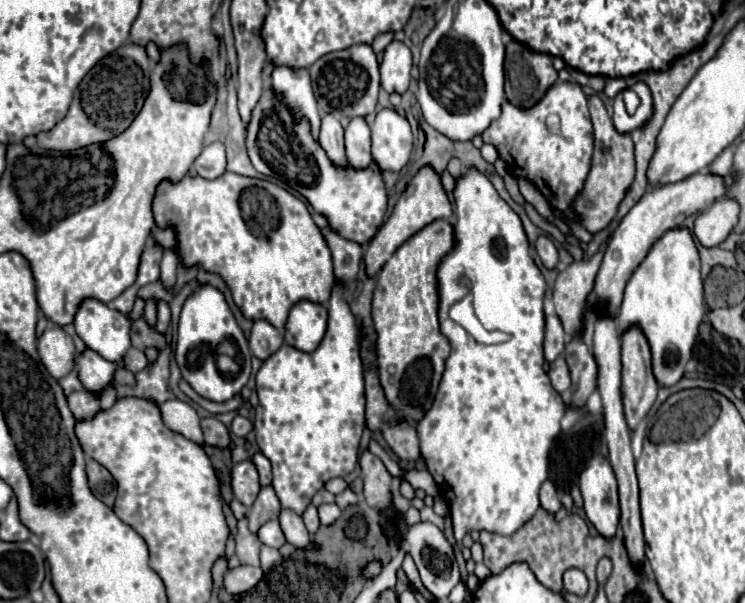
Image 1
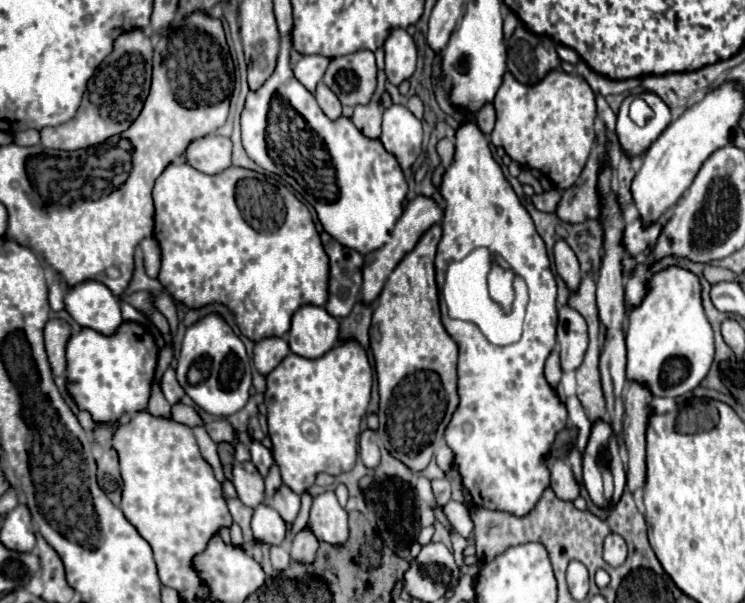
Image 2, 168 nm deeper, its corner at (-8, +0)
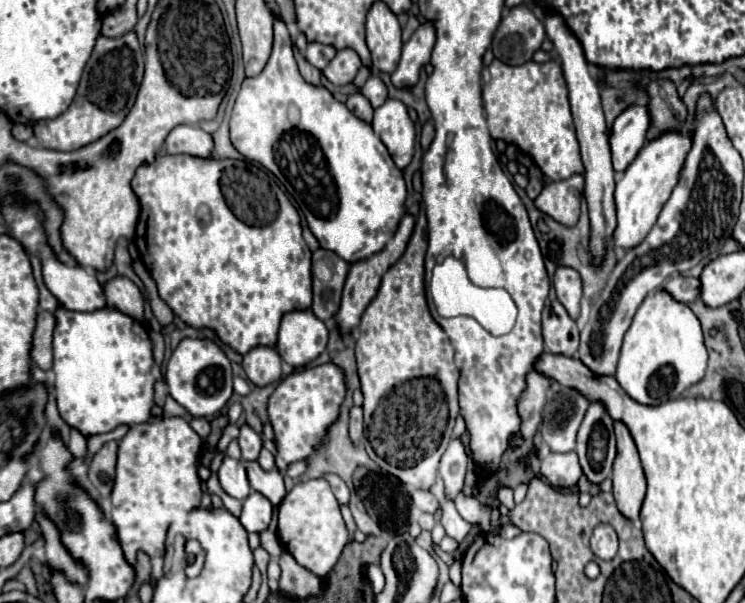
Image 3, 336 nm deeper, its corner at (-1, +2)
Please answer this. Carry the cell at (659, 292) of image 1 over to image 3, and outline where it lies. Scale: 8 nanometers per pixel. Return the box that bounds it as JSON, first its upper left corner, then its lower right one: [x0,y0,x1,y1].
[615,290,707,406]

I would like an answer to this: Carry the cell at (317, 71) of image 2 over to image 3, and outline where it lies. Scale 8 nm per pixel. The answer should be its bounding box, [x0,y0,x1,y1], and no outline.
[305,42,335,66]

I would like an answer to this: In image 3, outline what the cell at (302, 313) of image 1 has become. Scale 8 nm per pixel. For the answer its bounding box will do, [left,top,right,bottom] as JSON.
[277,310,327,366]

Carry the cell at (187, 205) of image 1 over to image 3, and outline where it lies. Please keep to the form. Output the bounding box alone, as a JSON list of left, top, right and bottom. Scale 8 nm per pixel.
[131,154,311,354]

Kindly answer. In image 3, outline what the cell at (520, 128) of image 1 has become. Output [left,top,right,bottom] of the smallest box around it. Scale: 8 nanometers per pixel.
[483,60,583,180]

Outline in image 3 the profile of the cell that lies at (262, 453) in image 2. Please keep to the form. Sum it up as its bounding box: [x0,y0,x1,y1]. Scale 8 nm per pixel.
[239,424,261,460]

